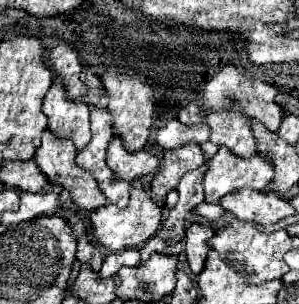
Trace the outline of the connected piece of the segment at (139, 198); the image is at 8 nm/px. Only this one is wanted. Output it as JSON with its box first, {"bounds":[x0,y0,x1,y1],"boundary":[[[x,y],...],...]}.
{"bounds":[87,188,161,252],"boundary":[[[131,188],[129,194],[131,194],[131,200],[125,210],[119,210],[117,206],[109,204],[109,206],[103,206],[103,210],[91,212],[91,216],[87,218],[89,234],[93,236],[93,242],[105,246],[111,252],[141,246],[143,242],[147,242],[149,238],[155,236],[155,232],[159,230],[159,224],[161,224],[161,208],[147,196],[147,192],[143,188]]]}

